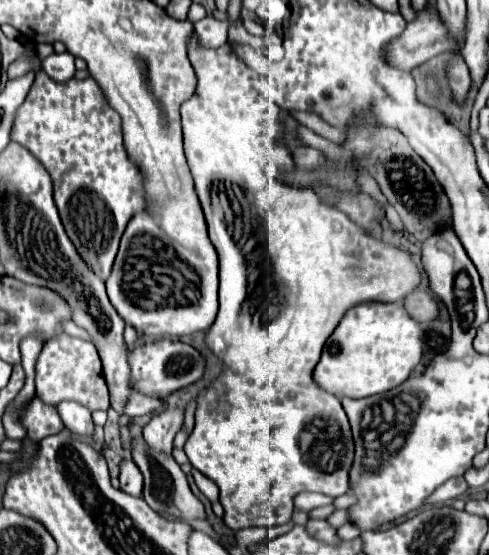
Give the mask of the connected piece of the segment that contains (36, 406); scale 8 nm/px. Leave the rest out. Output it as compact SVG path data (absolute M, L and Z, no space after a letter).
M34 398L22 412L22 424L28 430L28 438L30 440L42 440L46 436L52 434L60 434L60 430L64 428L58 410L56 408L48 408L40 402L40 398Z

